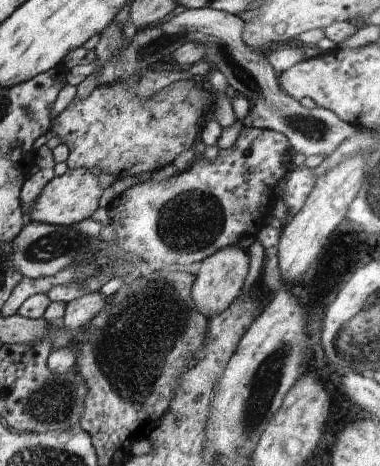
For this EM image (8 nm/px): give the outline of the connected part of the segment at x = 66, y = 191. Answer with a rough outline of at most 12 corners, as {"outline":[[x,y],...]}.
{"outline":[[98,172],[51,179],[26,221],[67,226],[99,208]]}

